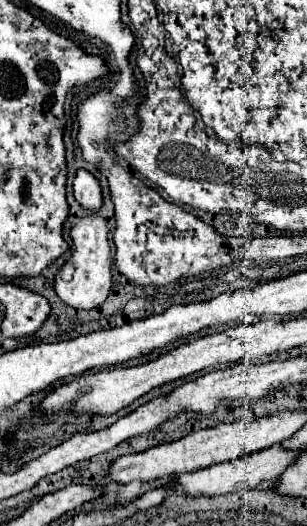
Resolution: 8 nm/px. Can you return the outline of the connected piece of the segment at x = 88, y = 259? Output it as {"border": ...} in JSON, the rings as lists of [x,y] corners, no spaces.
{"border":[[[97,213],[85,215],[71,227],[71,241],[73,241],[73,255],[63,265],[59,275],[55,277],[55,293],[65,305],[71,305],[79,311],[89,311],[99,307],[113,285],[113,261],[111,261],[111,247],[109,247],[109,225],[107,219],[99,217]]]}

